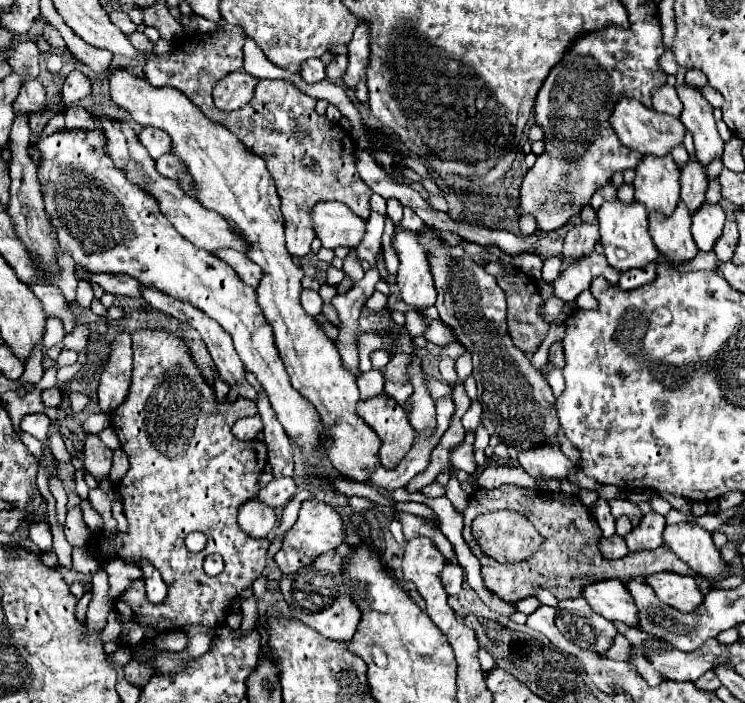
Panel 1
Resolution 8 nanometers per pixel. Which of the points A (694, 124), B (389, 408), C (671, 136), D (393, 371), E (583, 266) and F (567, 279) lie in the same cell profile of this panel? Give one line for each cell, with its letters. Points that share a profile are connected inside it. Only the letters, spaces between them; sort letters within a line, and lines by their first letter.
A
B
C
D
E F

